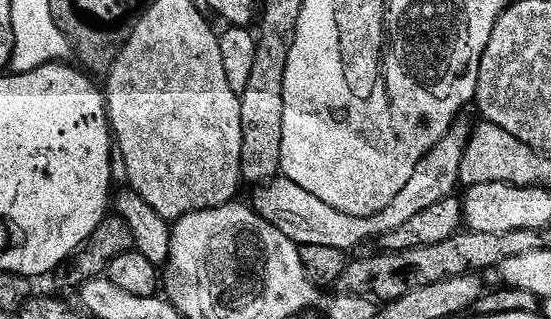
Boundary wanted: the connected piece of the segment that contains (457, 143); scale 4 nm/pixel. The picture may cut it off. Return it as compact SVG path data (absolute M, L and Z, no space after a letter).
M455 122L450 132L422 158L420 165L416 165L415 171L412 172L408 185L404 185L404 189L400 189L396 198L384 205L380 213L372 213L368 217L352 217L348 213L340 213L340 209L324 205L320 197L307 193L305 189L300 189L300 185L296 185L296 181L285 177L262 183L255 190L258 192L254 195L252 206L261 219L276 225L276 229L280 229L284 237L297 243L299 248L325 245L331 249L353 253L361 243L366 243L369 239L378 241L382 235L407 224L421 210L431 208L435 203L444 201L458 191L456 189L460 187L461 162L464 161L466 146L469 145L472 134L471 124L462 122Z

